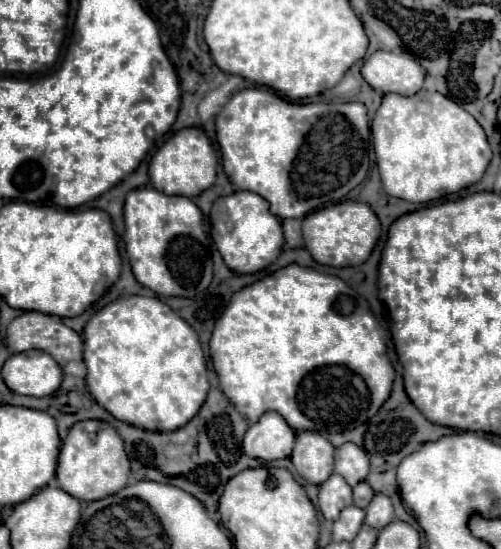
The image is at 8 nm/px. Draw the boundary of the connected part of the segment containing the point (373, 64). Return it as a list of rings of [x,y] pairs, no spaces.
[[[377,50],[361,66],[361,76],[377,92],[413,96],[423,88],[423,70],[417,62],[397,52]]]

